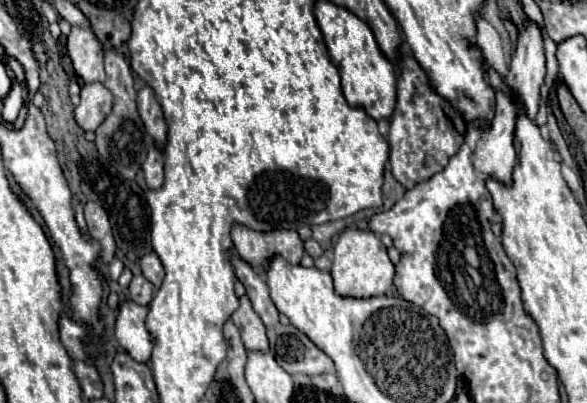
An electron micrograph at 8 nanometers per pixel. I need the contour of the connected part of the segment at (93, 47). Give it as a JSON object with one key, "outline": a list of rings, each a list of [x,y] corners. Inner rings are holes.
{"outline":[[[73,26],[67,42],[69,56],[73,60],[75,72],[89,82],[105,82],[105,70],[103,70],[103,46],[93,34],[91,28]]]}

